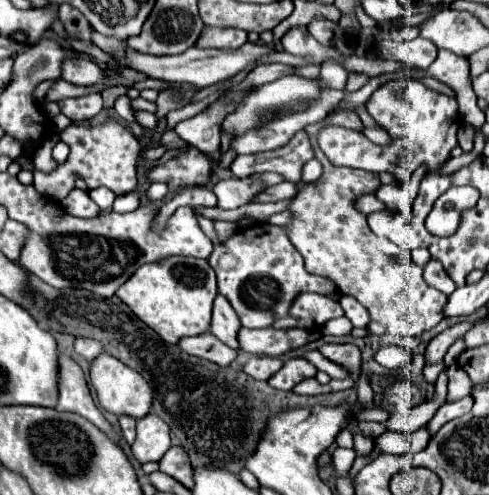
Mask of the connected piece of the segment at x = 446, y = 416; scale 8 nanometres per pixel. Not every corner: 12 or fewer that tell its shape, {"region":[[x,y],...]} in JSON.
{"region":[[471,396],[445,402],[427,424],[429,436],[471,410]]}

